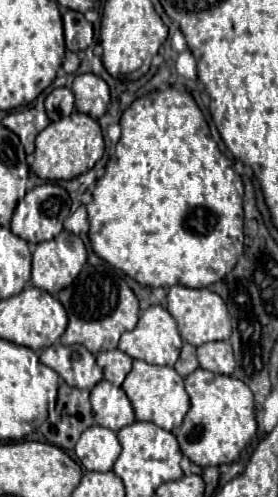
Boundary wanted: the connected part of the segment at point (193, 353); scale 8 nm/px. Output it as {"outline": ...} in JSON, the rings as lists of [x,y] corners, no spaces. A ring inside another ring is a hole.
{"outline":[[[183,343],[183,349],[181,349],[181,357],[177,359],[175,363],[175,369],[179,371],[179,375],[187,377],[191,371],[195,371],[199,367],[197,363],[197,347],[193,347],[191,343]]]}

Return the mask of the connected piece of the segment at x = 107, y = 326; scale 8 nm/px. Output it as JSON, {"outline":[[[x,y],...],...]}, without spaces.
{"outline":[[[85,265],[75,283],[71,283],[71,287],[65,287],[59,293],[59,301],[63,303],[69,315],[67,331],[61,335],[63,345],[81,343],[93,355],[97,355],[101,351],[115,349],[121,333],[131,331],[137,325],[139,301],[123,277],[125,275],[111,265],[99,265],[99,267]]]}

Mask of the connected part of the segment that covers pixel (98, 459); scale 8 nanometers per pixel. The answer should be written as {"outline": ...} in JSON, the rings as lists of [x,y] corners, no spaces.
{"outline":[[[101,425],[89,427],[75,445],[75,455],[87,471],[111,471],[119,453],[121,445],[115,431]]]}

